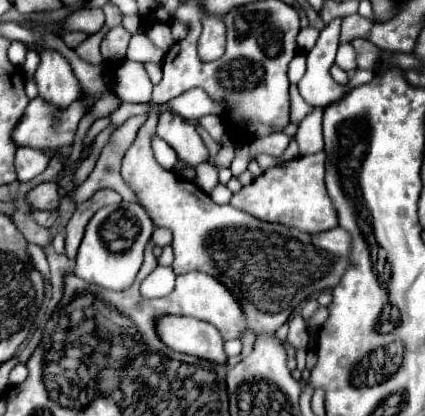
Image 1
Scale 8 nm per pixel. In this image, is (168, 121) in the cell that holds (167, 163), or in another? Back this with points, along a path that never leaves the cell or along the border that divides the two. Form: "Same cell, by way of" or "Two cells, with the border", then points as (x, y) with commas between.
Two cells, with the border (155, 134), (159, 138), (164, 139), (174, 149), (177, 153), (177, 158)

